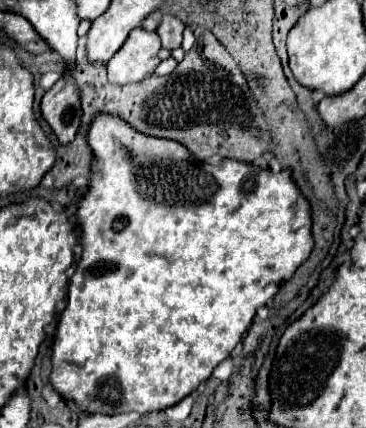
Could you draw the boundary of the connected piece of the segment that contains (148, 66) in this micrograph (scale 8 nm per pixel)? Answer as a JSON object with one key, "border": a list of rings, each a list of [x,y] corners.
{"border":[[[135,28],[125,44],[117,50],[117,54],[107,62],[109,82],[123,86],[153,76],[161,62],[159,50],[161,40],[157,32],[145,32],[143,28]]]}

